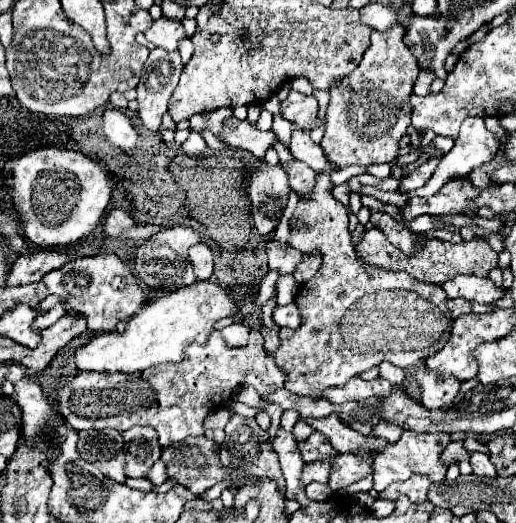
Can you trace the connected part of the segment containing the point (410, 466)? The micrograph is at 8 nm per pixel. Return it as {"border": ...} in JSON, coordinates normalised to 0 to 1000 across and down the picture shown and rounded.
{"border":[[[779,828],[779,836],[771,839],[771,847],[748,855],[740,866],[733,866],[725,874],[725,935],[733,943],[740,943],[752,927],[767,924],[767,920],[787,920],[791,912],[818,904],[826,912],[833,912],[841,924],[857,924],[868,901],[868,889],[857,885],[853,870],[864,859],[864,851],[872,847],[872,832],[868,828],[845,828],[845,832],[810,832],[810,828]]]}

